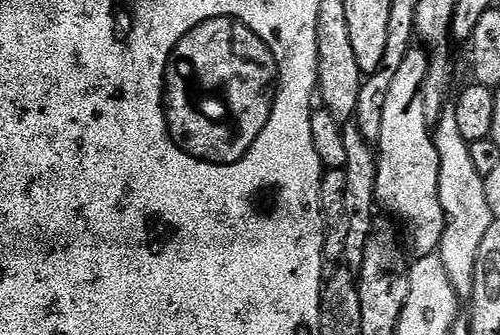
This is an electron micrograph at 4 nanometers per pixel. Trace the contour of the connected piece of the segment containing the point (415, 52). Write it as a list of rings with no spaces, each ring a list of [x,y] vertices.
[[[413,48],[405,56],[401,69],[393,76],[393,85],[385,100],[381,136],[377,143],[379,167],[375,197],[378,205],[383,205],[388,215],[396,214],[403,221],[411,237],[411,246],[416,250],[414,253],[421,258],[438,251],[447,223],[439,199],[439,153],[432,127],[425,120],[423,85],[430,63],[430,57],[419,48]]]

